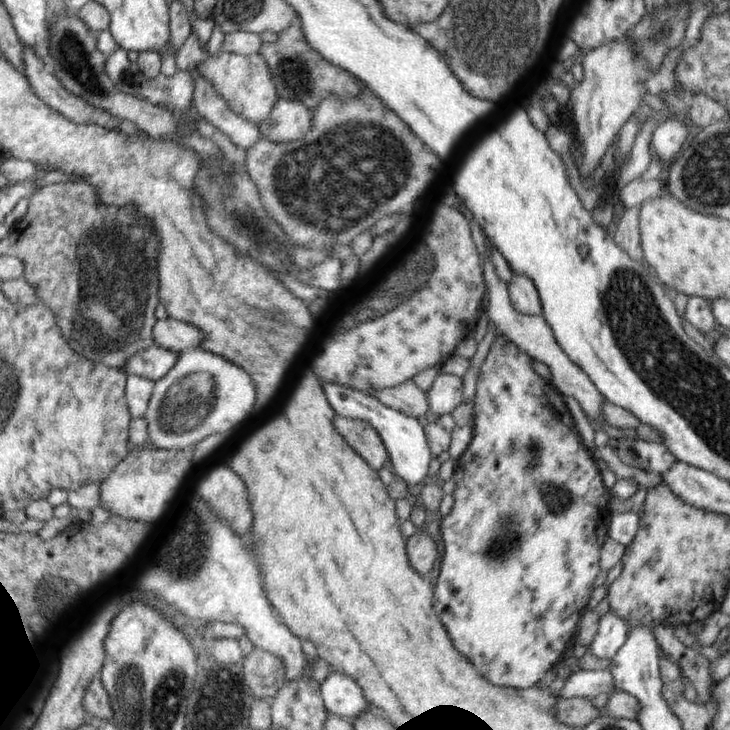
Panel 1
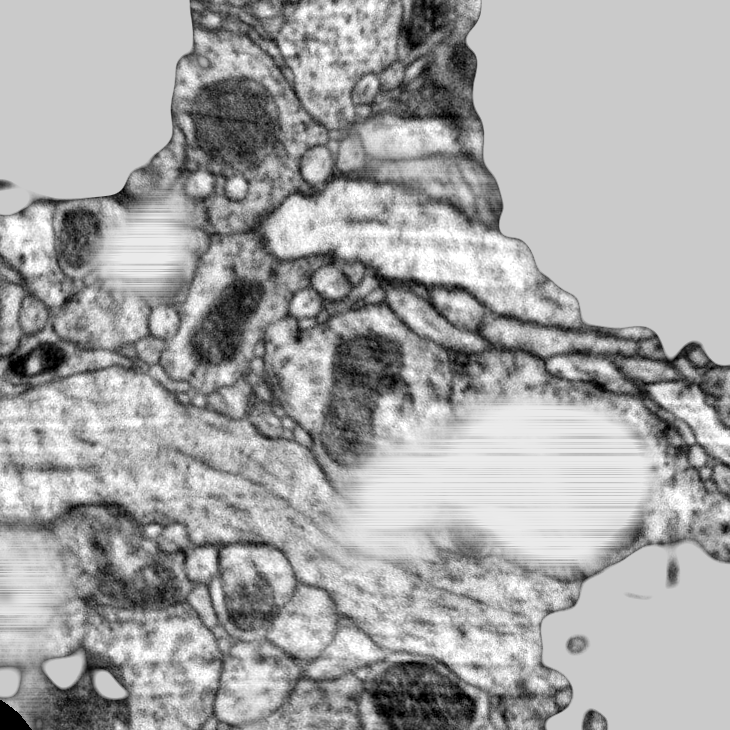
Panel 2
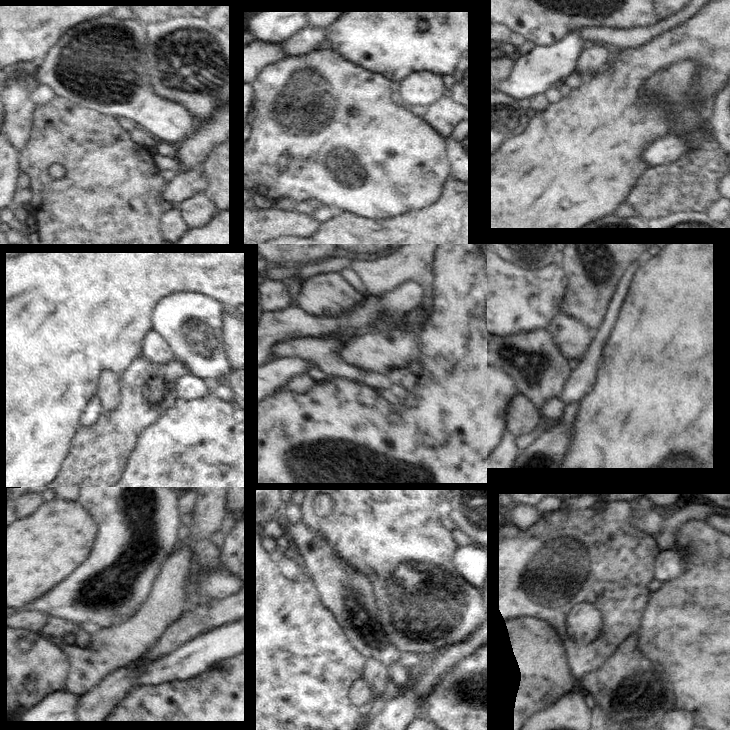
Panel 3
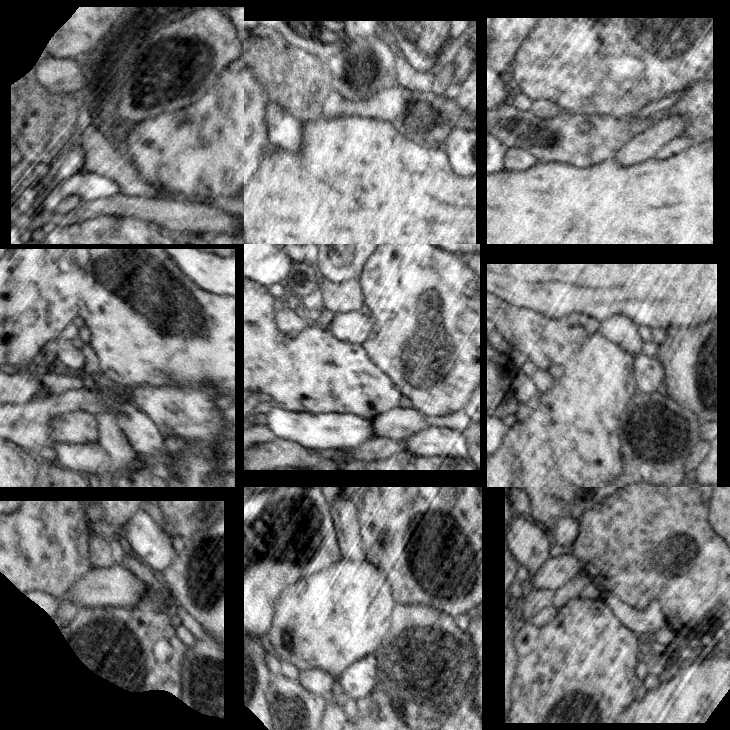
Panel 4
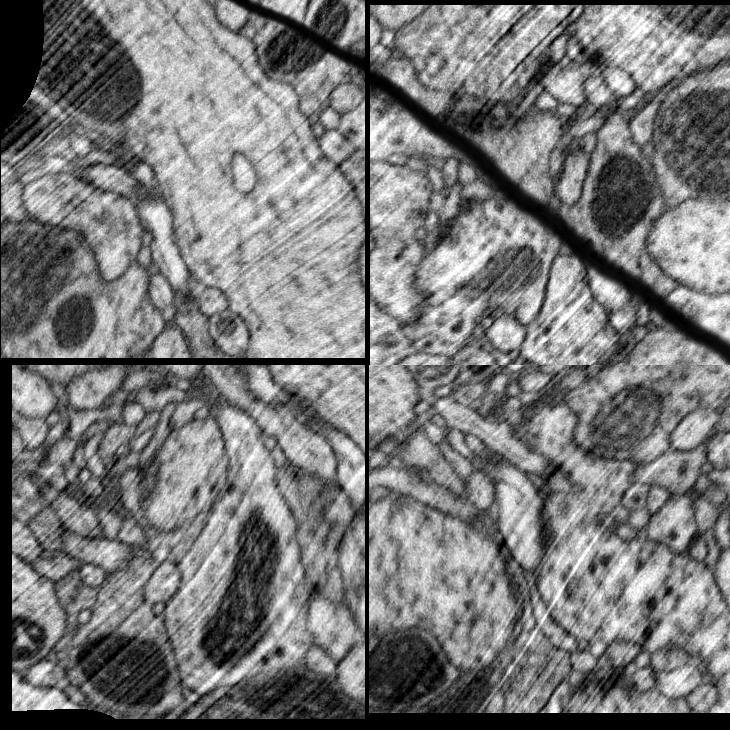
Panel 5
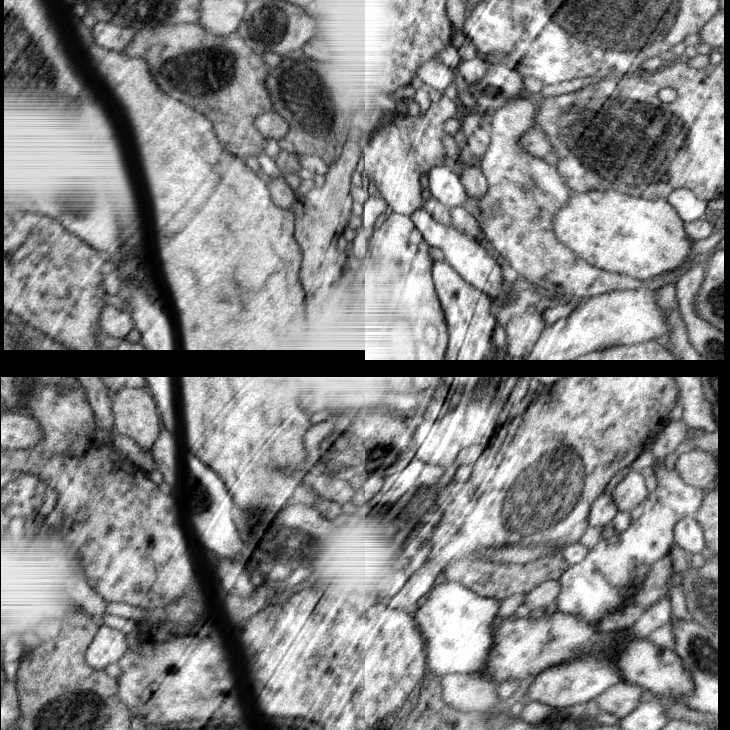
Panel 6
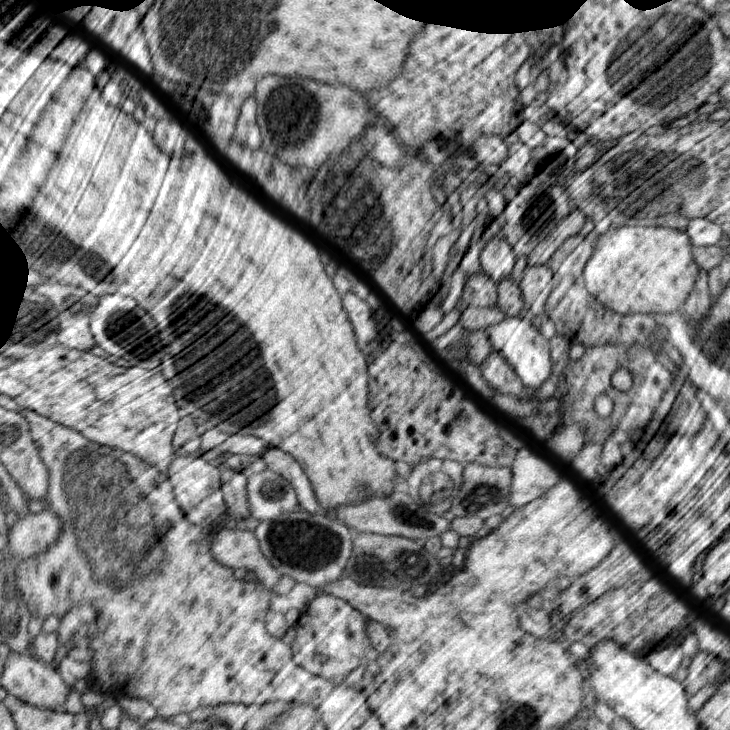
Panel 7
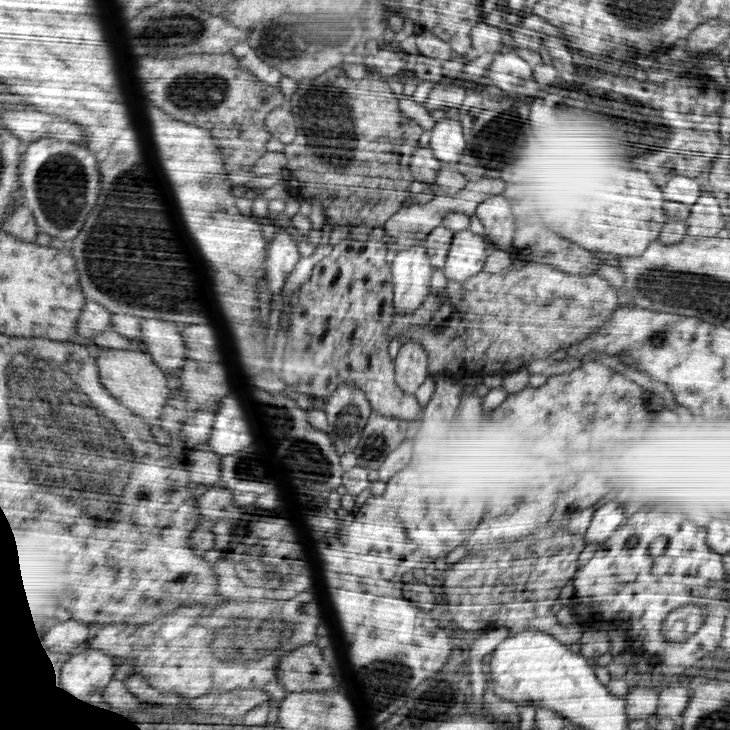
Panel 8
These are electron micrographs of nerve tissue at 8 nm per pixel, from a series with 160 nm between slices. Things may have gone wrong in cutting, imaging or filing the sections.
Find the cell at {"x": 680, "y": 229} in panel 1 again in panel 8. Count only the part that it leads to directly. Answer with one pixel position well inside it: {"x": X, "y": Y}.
{"x": 611, "y": 210}

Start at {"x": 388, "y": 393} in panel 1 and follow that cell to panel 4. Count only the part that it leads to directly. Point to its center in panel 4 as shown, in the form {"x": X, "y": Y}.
{"x": 345, "y": 297}

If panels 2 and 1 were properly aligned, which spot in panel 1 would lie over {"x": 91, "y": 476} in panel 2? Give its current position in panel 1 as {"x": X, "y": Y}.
{"x": 140, "y": 220}

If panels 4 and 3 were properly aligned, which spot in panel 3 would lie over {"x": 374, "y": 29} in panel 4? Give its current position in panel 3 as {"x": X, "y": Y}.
{"x": 108, "y": 96}

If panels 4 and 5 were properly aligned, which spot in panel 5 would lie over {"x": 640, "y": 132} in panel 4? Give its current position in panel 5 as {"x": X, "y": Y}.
{"x": 148, "y": 218}

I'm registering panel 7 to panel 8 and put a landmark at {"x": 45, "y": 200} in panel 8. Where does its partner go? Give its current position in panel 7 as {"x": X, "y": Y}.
{"x": 115, "y": 334}

